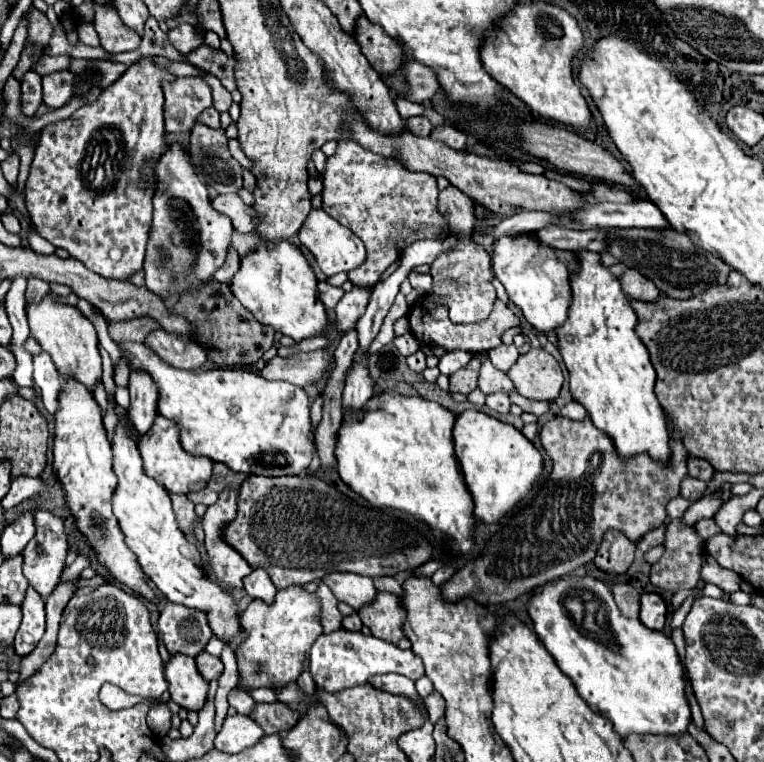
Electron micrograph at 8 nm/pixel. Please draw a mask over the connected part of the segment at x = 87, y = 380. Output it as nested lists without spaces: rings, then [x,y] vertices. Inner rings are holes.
[[[48,293],[42,303],[30,303],[26,315],[30,325],[30,337],[34,337],[46,353],[50,353],[58,371],[66,377],[78,379],[88,389],[94,389],[96,381],[102,375],[102,359],[98,351],[98,335],[90,319],[80,313],[78,307],[60,303],[60,297],[54,293]]]

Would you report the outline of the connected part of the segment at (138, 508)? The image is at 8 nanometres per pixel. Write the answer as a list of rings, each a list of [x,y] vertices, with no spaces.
[[[124,413],[124,419],[118,421],[112,437],[114,473],[118,477],[118,485],[112,495],[112,509],[126,537],[126,545],[134,551],[144,573],[156,583],[156,587],[168,597],[168,601],[204,611],[216,637],[228,641],[236,649],[238,643],[244,639],[244,631],[238,623],[240,615],[236,611],[234,597],[226,593],[216,581],[210,581],[204,575],[200,551],[178,529],[168,491],[162,487],[162,483],[146,475],[138,445],[130,435],[128,423],[128,413]]]

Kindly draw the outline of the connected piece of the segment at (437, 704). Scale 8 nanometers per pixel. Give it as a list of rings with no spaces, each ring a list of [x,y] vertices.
[[[432,691],[426,699],[424,699],[424,705],[428,709],[428,715],[430,715],[430,721],[436,723],[442,715],[444,715],[444,699],[442,695],[438,695],[436,691]]]

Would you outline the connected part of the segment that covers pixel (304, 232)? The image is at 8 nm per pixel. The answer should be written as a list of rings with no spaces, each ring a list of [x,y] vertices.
[[[322,209],[310,211],[310,215],[306,217],[304,225],[298,231],[298,239],[316,257],[316,263],[326,277],[336,275],[340,271],[348,273],[350,269],[358,267],[366,259],[366,249],[360,243],[360,239],[348,227],[342,227],[336,219],[326,215],[326,211],[322,211]]]

